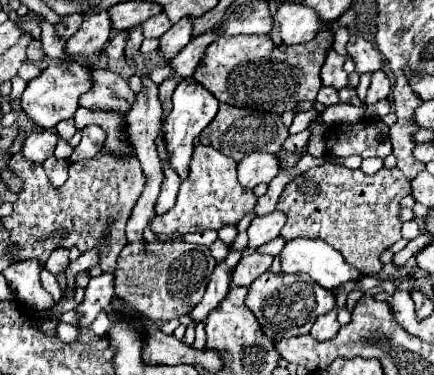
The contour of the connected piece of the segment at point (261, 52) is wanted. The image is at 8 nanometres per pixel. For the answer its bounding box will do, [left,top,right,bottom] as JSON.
[193,29,333,115]

